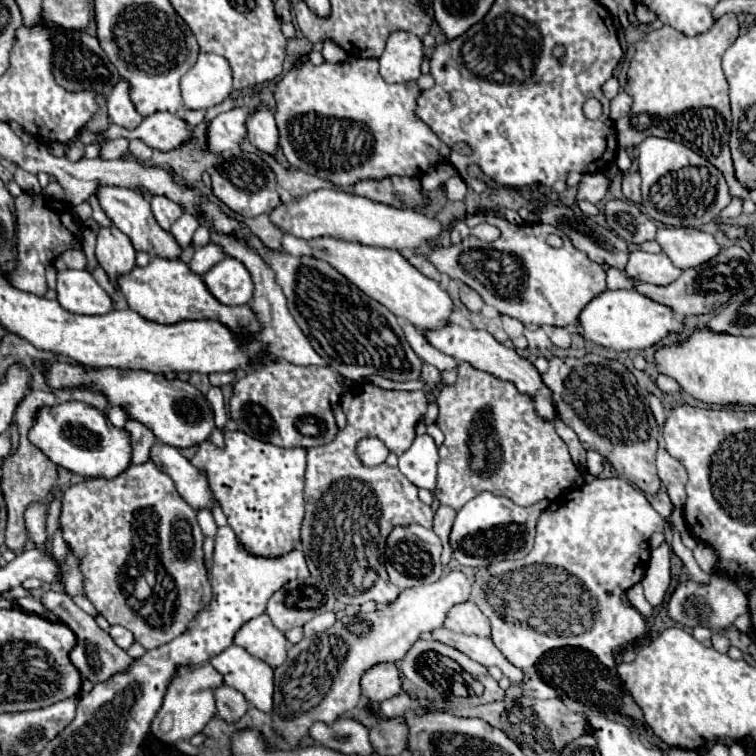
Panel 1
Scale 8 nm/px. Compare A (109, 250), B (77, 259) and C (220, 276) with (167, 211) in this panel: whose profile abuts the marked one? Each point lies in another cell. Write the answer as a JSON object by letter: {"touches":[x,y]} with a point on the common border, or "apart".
{"A":"apart","B":"apart","C":"apart"}

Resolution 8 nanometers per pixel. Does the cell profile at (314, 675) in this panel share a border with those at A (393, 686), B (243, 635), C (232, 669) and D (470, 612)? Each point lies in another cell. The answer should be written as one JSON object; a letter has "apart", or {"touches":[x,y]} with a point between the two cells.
{"A":{"touches":[371,668]},"B":{"touches":[284,659]},"C":{"touches":[273,690]},"D":{"touches":[451,608]}}

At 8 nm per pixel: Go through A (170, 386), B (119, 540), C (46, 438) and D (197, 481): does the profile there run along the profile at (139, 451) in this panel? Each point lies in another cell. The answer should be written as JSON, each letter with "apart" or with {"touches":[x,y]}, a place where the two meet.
{"A":{"touches":[144,426]},"B":{"touches":[140,463]},"C":{"touches":[129,443]},"D":{"touches":[150,449]}}

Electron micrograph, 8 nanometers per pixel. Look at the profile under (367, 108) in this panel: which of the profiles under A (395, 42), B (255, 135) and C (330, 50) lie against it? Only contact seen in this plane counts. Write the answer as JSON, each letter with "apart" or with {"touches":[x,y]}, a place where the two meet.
{"A":{"touches":[390,82]},"B":{"touches":[278,133]},"C":{"touches":[335,63]}}

